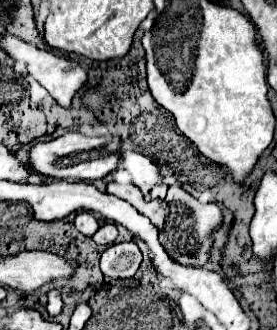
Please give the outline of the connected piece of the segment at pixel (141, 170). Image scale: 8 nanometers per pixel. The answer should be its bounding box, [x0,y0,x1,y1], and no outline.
[119,149,165,197]

